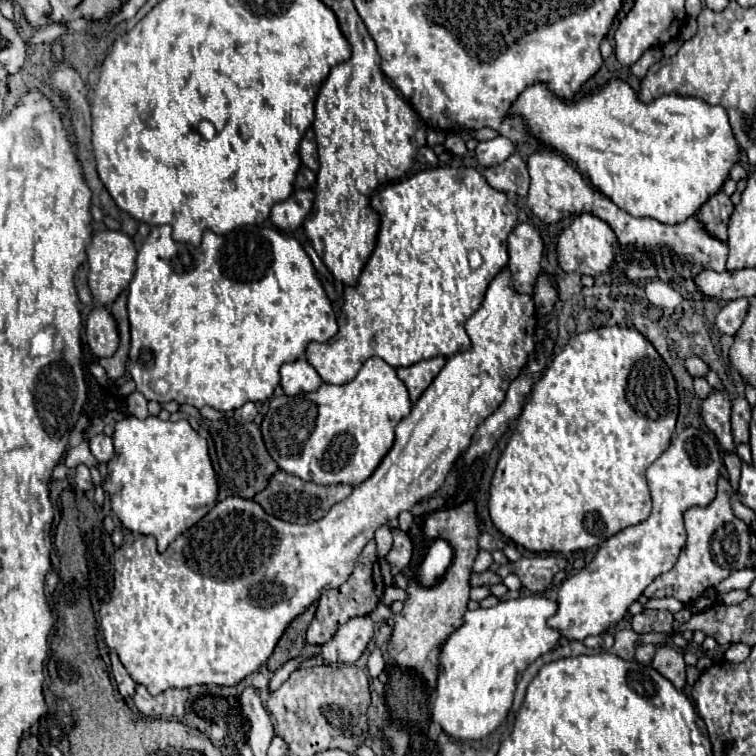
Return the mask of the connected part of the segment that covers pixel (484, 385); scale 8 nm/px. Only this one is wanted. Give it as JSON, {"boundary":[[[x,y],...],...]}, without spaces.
{"boundary":[[[502,270],[488,286],[488,292],[484,296],[484,302],[480,304],[480,308],[468,318],[466,322],[466,332],[472,340],[472,348],[462,352],[462,354],[454,354],[446,360],[446,366],[440,370],[440,374],[432,380],[432,384],[426,388],[426,392],[420,396],[420,400],[412,406],[412,412],[402,418],[396,426],[396,438],[394,438],[394,444],[392,448],[388,450],[388,454],[382,458],[380,466],[374,470],[374,474],[364,480],[360,486],[356,486],[352,490],[352,494],[348,498],[344,498],[342,502],[334,504],[330,508],[330,512],[322,518],[322,520],[316,520],[316,522],[310,522],[310,524],[290,524],[290,522],[284,522],[280,518],[274,518],[270,514],[266,514],[262,510],[262,506],[254,500],[246,500],[246,498],[240,498],[240,496],[230,496],[230,498],[224,498],[220,500],[198,524],[194,524],[190,530],[186,530],[184,534],[180,534],[164,554],[160,554],[156,550],[156,540],[152,536],[138,536],[130,546],[120,546],[116,548],[112,556],[112,562],[114,563],[114,587],[110,594],[110,599],[104,602],[100,608],[100,626],[102,626],[102,636],[104,636],[104,642],[116,650],[116,654],[120,656],[124,668],[128,670],[128,674],[132,676],[134,682],[146,686],[146,690],[150,694],[162,694],[170,688],[190,688],[194,684],[216,684],[216,686],[234,686],[238,684],[240,680],[244,680],[248,674],[256,672],[268,658],[270,654],[274,652],[274,646],[276,642],[280,640],[282,632],[286,630],[286,626],[298,616],[302,614],[310,604],[314,604],[322,590],[330,584],[330,588],[338,588],[342,582],[348,580],[348,576],[352,574],[354,570],[354,562],[356,558],[360,556],[362,548],[368,544],[368,540],[374,538],[374,532],[376,528],[384,526],[388,520],[392,518],[398,518],[400,512],[404,510],[412,510],[416,502],[422,502],[426,498],[430,498],[446,480],[448,472],[452,470],[454,462],[464,454],[464,450],[470,446],[470,440],[472,440],[472,434],[476,432],[478,424],[482,420],[486,420],[504,400],[506,396],[506,390],[510,386],[510,382],[520,374],[522,366],[526,364],[528,356],[532,354],[534,350],[534,332],[536,332],[536,310],[534,310],[534,302],[530,296],[526,294],[518,294],[514,292],[512,288],[512,276],[510,276],[510,270]]]}

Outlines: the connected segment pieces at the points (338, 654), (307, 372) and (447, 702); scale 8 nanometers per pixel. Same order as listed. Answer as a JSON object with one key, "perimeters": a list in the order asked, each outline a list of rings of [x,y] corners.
{"perimeters":[[[[370,616],[350,618],[338,628],[332,640],[322,646],[320,656],[330,664],[354,664],[366,650],[372,636],[374,622],[370,620]]],[[[298,358],[296,362],[288,362],[280,370],[282,388],[286,396],[296,396],[302,392],[314,392],[320,388],[320,374],[308,364],[306,358]]],[[[532,594],[532,596],[502,600],[492,608],[468,610],[464,614],[462,618],[464,624],[458,626],[442,642],[438,656],[440,670],[432,703],[432,720],[438,722],[448,736],[452,736],[454,740],[480,740],[492,734],[506,720],[506,714],[512,708],[516,682],[522,676],[522,672],[538,656],[550,652],[560,640],[560,634],[548,628],[546,624],[546,620],[556,614],[556,608],[558,606],[554,600],[540,594]]]]}

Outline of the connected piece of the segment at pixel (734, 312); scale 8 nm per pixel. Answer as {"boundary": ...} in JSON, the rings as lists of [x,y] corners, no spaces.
{"boundary":[[[738,298],[738,300],[730,300],[716,316],[716,326],[720,332],[724,334],[736,334],[738,328],[742,326],[744,318],[748,312],[748,298]]]}

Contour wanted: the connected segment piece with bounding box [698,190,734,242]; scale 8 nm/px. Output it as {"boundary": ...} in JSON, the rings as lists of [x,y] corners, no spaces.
{"boundary":[[[720,190],[714,196],[710,196],[708,202],[702,204],[702,208],[698,212],[698,218],[706,224],[706,228],[712,236],[726,242],[728,240],[726,230],[728,230],[728,220],[730,220],[732,210],[734,210],[734,204],[730,202],[728,194],[724,194]]]}

